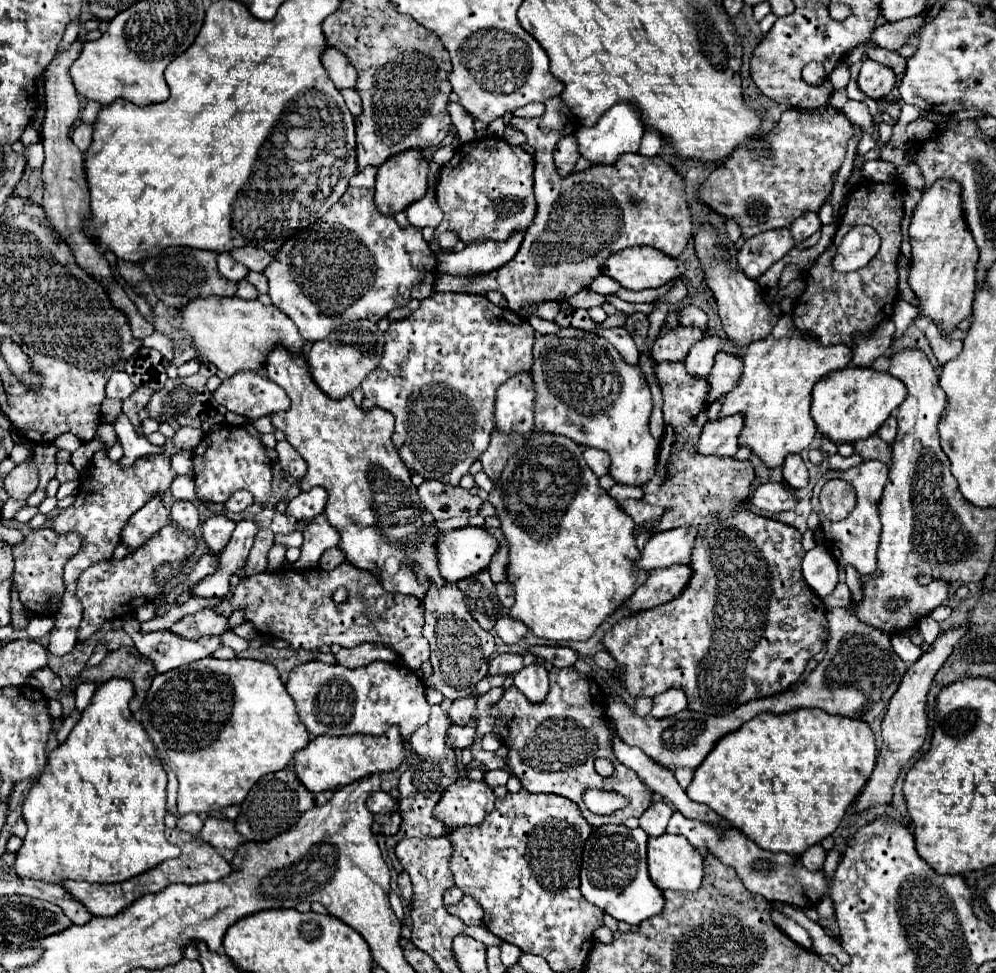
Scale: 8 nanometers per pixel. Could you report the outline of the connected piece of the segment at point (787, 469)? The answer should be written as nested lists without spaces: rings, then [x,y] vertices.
[[[787,456],[783,464],[783,478],[791,488],[805,488],[809,482],[809,472],[805,468],[805,462],[801,456]]]

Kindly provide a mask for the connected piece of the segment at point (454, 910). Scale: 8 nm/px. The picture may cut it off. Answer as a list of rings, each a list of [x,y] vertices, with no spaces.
[[[463,896],[457,904],[445,906],[445,910],[457,918],[461,918],[467,926],[481,926],[483,924],[483,910],[479,908],[479,902],[473,900],[471,896]]]

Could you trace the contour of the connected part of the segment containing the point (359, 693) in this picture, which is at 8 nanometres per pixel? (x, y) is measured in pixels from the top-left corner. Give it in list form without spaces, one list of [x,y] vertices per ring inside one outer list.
[[[307,662],[289,672],[287,692],[297,704],[301,722],[313,736],[343,734],[385,734],[389,726],[399,726],[399,734],[409,738],[411,732],[427,724],[431,706],[425,700],[425,686],[419,676],[399,664],[371,662],[349,670],[339,664]]]

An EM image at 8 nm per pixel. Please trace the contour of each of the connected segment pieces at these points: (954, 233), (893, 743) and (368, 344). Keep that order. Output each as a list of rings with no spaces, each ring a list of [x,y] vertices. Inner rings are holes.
[[[937,180],[927,192],[923,192],[909,226],[909,286],[919,300],[919,316],[927,316],[935,322],[943,334],[957,328],[961,320],[971,318],[975,298],[975,266],[979,260],[979,250],[967,230],[959,194],[961,186],[957,182]]]
[[[959,626],[955,630],[949,630],[941,636],[937,636],[937,640],[931,644],[931,648],[913,666],[909,666],[907,674],[903,676],[899,690],[893,694],[893,698],[887,706],[887,712],[883,718],[883,746],[879,750],[879,760],[877,760],[877,766],[873,770],[871,780],[867,782],[863,794],[859,796],[859,800],[855,804],[855,814],[861,814],[873,806],[891,802],[893,786],[895,786],[895,780],[897,780],[901,768],[909,762],[911,756],[915,756],[921,750],[921,746],[925,742],[925,736],[927,736],[925,704],[927,704],[927,692],[931,688],[933,676],[943,666],[943,662],[949,658],[955,642],[959,642],[959,638],[963,636],[965,630],[967,630],[967,626]]]
[[[361,320],[343,326],[325,340],[315,342],[311,352],[307,354],[307,364],[313,382],[333,400],[335,398],[341,400],[349,396],[357,386],[361,386],[367,374],[379,366],[379,360],[383,356],[383,344],[385,344],[383,334],[379,332],[377,324],[371,320]]]

